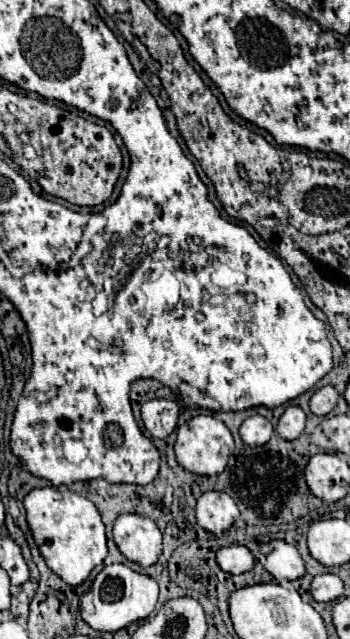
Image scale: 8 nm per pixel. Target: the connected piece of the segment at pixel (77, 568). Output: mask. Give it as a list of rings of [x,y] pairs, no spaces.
[[[34,488],[24,498],[26,520],[32,536],[40,548],[42,558],[48,568],[56,572],[64,582],[78,586],[90,572],[100,566],[108,554],[106,548],[106,528],[96,506],[78,492],[56,490],[56,488]]]

